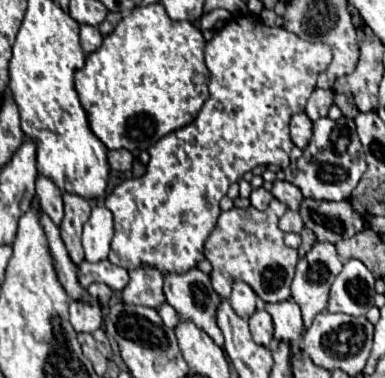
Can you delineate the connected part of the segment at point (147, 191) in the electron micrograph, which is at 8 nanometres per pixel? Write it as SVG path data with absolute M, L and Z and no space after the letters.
M237 16L237 18L231 18L227 22L227 26L219 32L215 32L215 36L207 42L207 48L205 48L205 62L207 62L207 68L211 72L211 82L209 82L209 98L207 102L203 104L203 108L199 110L197 118L163 136L157 144L149 146L149 164L147 164L147 170L141 178L133 178L133 180L125 180L121 182L105 200L105 206L111 210L113 214L113 228L115 228L115 236L111 240L111 252L109 252L109 260L125 270L133 270L133 268L141 268L141 266L149 266L149 268L157 268L163 276L175 272L175 274L185 274L189 272L191 268L197 268L197 264L205 258L203 254L203 246L205 246L205 238L211 234L213 226L217 224L217 218L221 214L221 208L219 208L219 200L227 194L229 186L233 182L239 182L243 178L245 172L251 172L255 166L261 166L261 164L275 164L275 166L281 166L281 168L287 168L289 166L289 152L293 148L293 142L289 138L289 120L293 114L297 112L303 112L305 110L305 102L307 98L311 96L311 92L315 90L315 84L317 84L317 76L327 70L329 62L331 62L333 54L329 50L329 46L325 46L325 42L305 42L301 38L297 38L295 34L287 32L285 28L277 28L277 26L265 26L257 16Z

